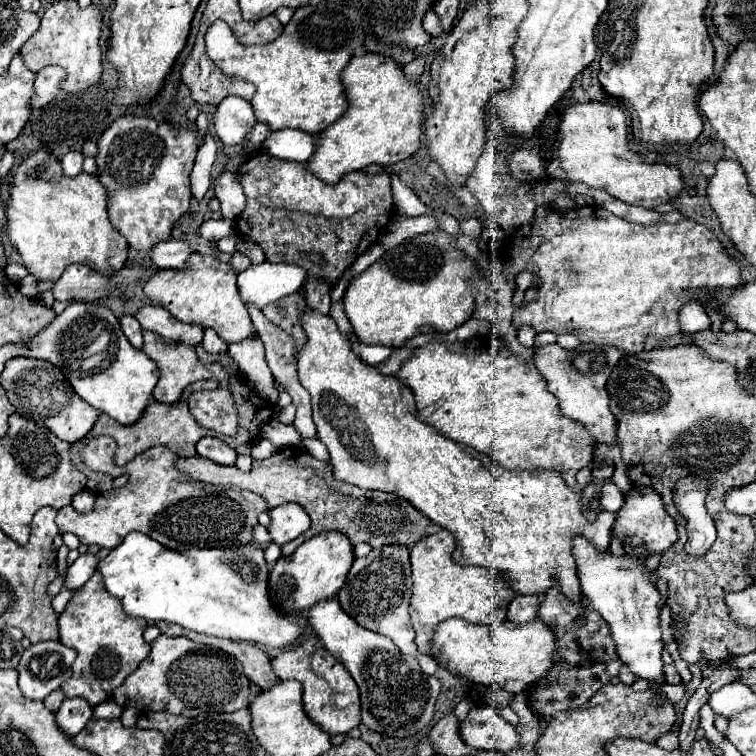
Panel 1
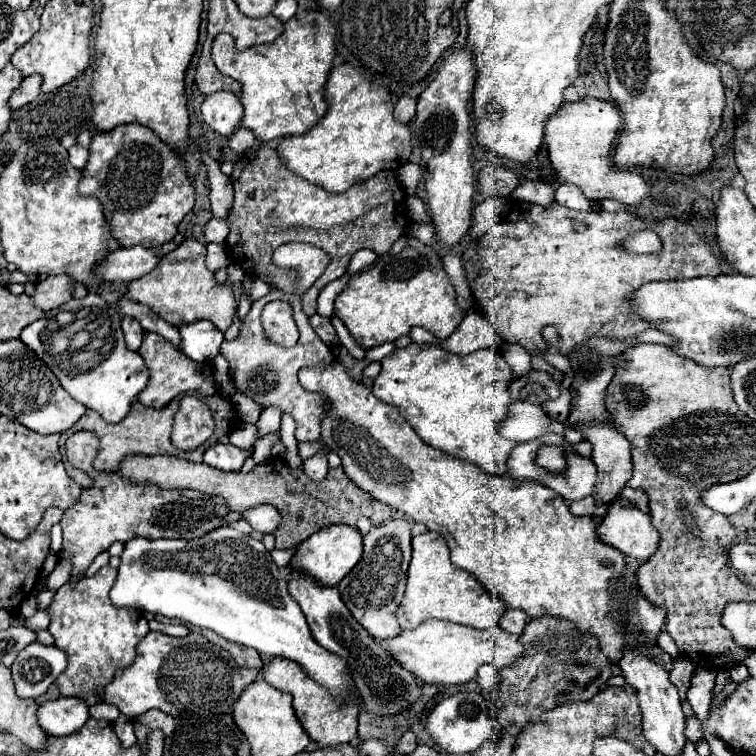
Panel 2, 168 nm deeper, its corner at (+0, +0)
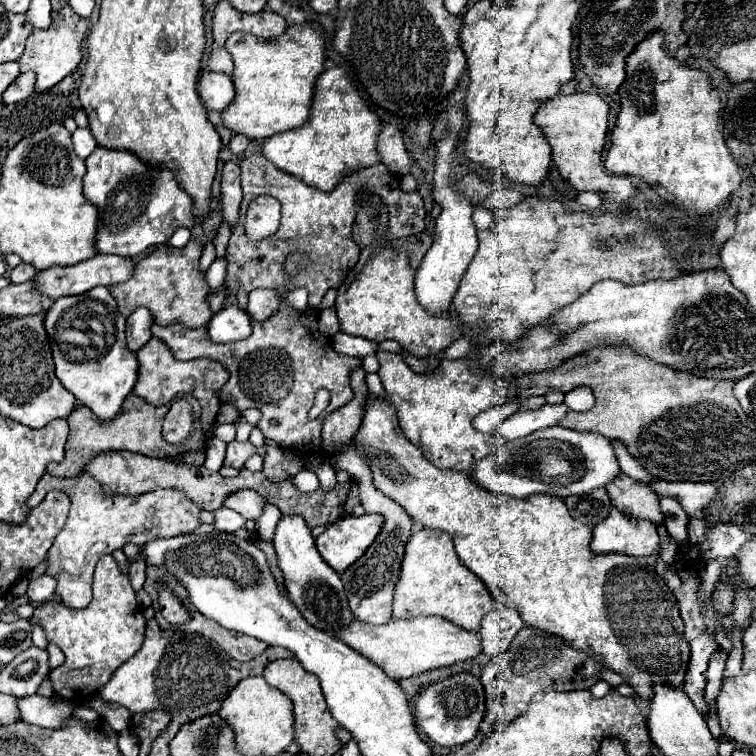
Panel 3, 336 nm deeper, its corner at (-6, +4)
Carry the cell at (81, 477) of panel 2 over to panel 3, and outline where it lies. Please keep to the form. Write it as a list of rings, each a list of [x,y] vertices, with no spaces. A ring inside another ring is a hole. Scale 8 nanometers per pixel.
[[[137,394],[127,396],[127,400],[123,402],[123,412],[119,412],[119,416],[115,416],[113,420],[99,420],[87,406],[77,406],[75,412],[67,418],[69,422],[69,438],[65,444],[65,458],[63,462],[51,462],[47,466],[47,472],[59,478],[71,478],[75,474],[79,474],[83,470],[85,464],[89,464],[99,452],[109,452],[109,450],[131,450],[131,452],[141,452],[145,456],[157,456],[157,458],[175,458],[175,456],[183,456],[185,452],[205,452],[205,440],[213,436],[217,422],[211,424],[211,430],[207,434],[203,434],[201,428],[202,423],[198,415],[198,401],[190,394],[184,394],[186,399],[193,408],[194,427],[189,440],[185,444],[173,446],[167,444],[161,436],[161,424],[163,424],[163,416],[169,412],[171,404],[165,406],[151,406],[147,404],[143,398],[139,398]]]

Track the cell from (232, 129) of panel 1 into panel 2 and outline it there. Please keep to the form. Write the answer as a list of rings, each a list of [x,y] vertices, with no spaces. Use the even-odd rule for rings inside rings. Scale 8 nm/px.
[[[213,92],[209,96],[205,96],[203,104],[201,104],[201,114],[203,120],[219,134],[223,136],[231,136],[241,122],[243,116],[243,106],[241,100],[237,98],[237,94],[233,92]]]

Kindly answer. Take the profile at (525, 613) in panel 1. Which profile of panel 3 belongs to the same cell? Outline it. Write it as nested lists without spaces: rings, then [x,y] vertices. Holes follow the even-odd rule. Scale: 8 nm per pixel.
[[[499,606],[495,612],[487,614],[483,618],[479,636],[481,636],[483,650],[489,656],[489,660],[503,654],[507,650],[507,646],[511,644],[511,640],[515,638],[515,634],[523,626],[525,626],[525,622],[521,620],[521,614],[515,608]]]

